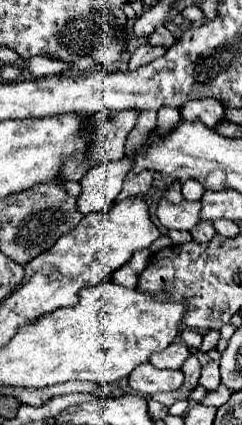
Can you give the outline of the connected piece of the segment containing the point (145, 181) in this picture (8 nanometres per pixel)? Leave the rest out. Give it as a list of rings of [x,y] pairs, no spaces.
[[[149,170],[129,172],[127,178],[125,178],[125,184],[123,184],[123,190],[119,192],[117,200],[125,200],[125,198],[131,198],[131,196],[145,194],[149,190],[151,182],[153,182],[153,172],[149,172]]]

